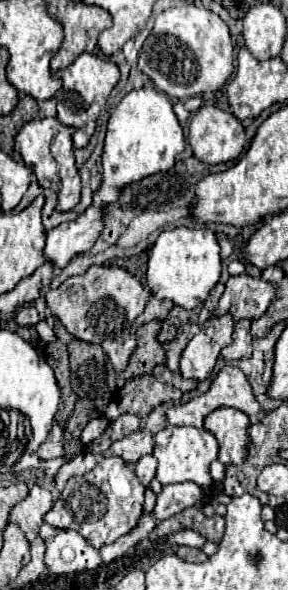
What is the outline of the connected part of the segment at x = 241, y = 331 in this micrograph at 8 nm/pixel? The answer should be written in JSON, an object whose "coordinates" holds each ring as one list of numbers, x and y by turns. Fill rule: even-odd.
{"coordinates":[[243,318,235,322,235,330,233,330,233,344,225,346,221,350,221,356,225,360,241,360,241,358,251,358,251,332,249,332,251,320]]}

